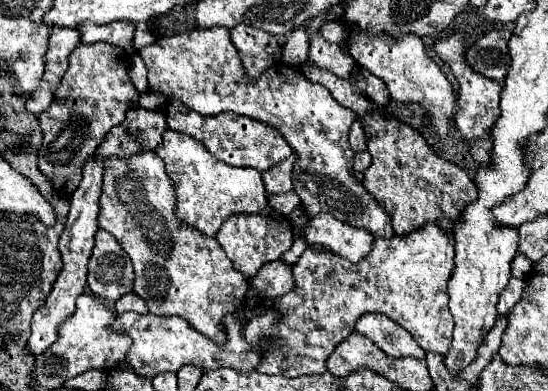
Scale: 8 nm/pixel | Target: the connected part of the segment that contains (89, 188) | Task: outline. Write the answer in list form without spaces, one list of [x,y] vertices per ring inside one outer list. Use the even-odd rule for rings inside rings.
[[[91,157],[85,167],[83,167],[83,179],[77,187],[77,191],[71,195],[71,209],[67,215],[65,229],[59,239],[59,251],[63,257],[63,269],[59,277],[53,283],[53,289],[41,305],[31,321],[31,337],[27,341],[27,349],[31,349],[31,355],[37,357],[49,349],[57,341],[57,331],[67,317],[75,311],[75,299],[85,291],[87,285],[87,261],[91,257],[91,249],[95,243],[95,233],[97,233],[97,215],[99,215],[99,197],[101,197],[101,183],[103,183],[103,161]]]

